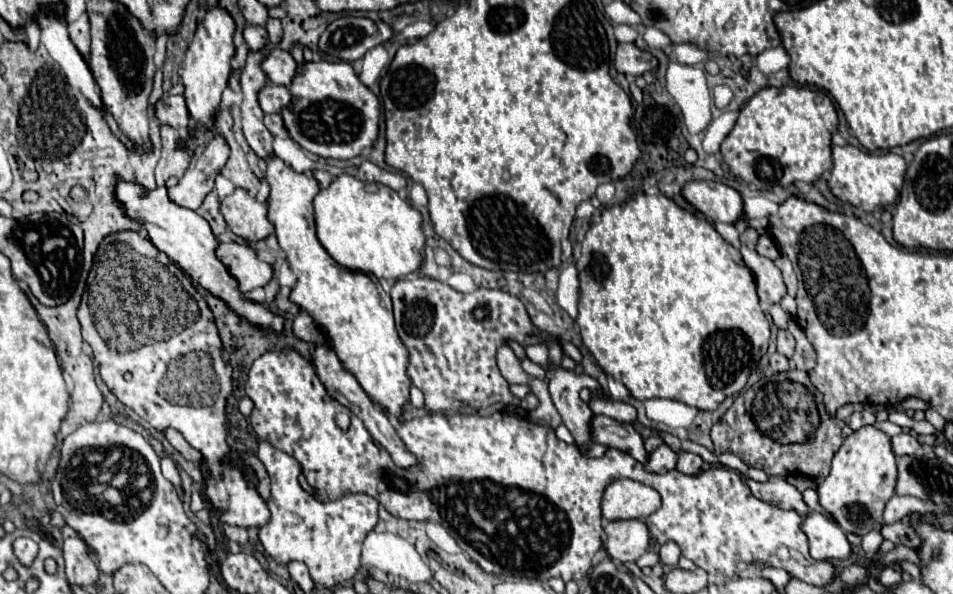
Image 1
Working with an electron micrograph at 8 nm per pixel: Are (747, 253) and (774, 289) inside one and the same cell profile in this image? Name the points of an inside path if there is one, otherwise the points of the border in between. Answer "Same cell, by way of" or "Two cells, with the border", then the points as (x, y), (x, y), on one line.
Same cell, by way of (762, 272)

